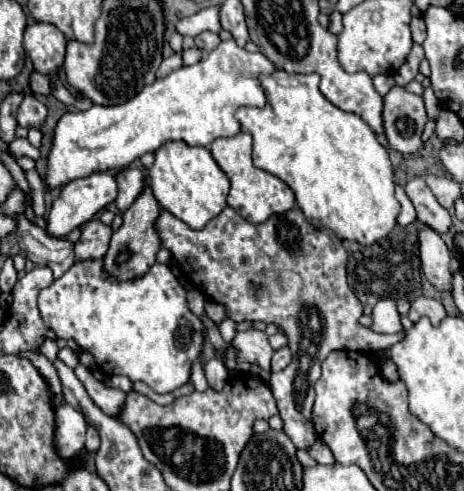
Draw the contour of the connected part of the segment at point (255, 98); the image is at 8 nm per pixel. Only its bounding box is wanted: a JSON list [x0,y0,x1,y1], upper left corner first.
[42,40,274,190]

